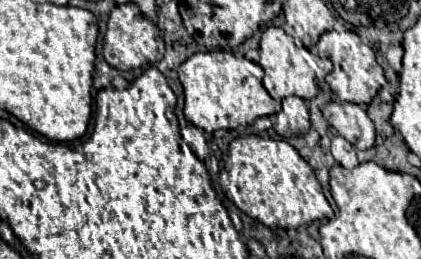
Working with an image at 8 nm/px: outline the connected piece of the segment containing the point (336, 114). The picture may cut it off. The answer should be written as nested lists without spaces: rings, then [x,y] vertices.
[[[330,101],[322,109],[322,115],[338,131],[338,135],[354,147],[368,149],[374,145],[374,125],[360,105]]]

